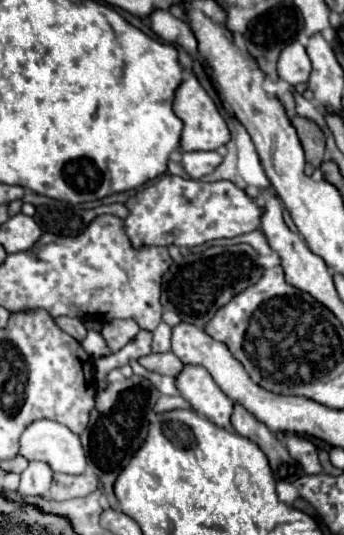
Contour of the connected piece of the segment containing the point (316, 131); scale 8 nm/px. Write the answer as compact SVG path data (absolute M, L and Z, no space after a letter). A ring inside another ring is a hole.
M293 117L293 125L299 133L299 139L305 147L305 157L307 157L307 173L311 175L313 171L319 169L323 161L323 149L325 149L325 133L321 127L305 117Z

